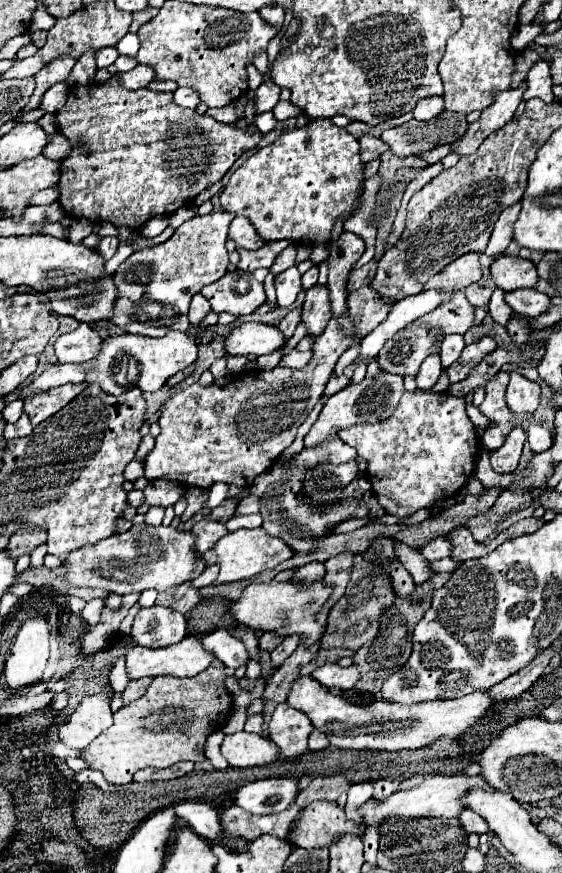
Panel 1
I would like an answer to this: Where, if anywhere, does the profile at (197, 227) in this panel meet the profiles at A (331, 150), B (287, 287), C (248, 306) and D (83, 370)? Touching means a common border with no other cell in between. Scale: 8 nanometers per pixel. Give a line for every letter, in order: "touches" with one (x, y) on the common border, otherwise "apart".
A: touches (230, 211)
B: apart
C: touches (213, 281)
D: touches (156, 337)

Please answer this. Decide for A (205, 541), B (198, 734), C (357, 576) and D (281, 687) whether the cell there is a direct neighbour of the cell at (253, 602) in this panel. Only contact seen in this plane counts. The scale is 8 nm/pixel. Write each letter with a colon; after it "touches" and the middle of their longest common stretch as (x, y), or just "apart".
A: apart
B: apart
C: touches (324, 636)
D: touches (304, 648)

